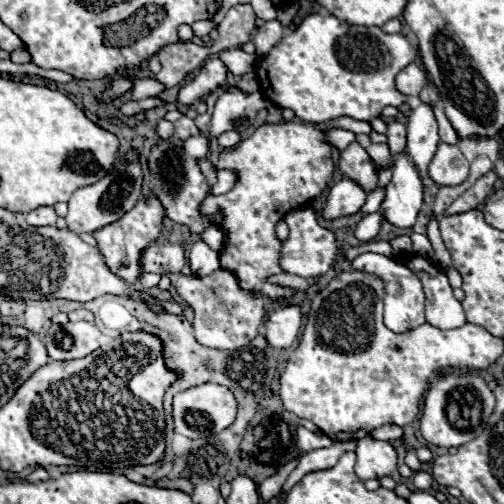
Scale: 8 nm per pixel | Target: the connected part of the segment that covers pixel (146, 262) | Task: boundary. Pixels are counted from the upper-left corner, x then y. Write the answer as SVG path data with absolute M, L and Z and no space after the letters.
M152 244L142 254L144 272L182 272L186 266L184 248L180 244Z

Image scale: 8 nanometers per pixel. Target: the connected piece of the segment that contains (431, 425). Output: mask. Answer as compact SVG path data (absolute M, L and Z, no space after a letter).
M440 374L436 378L436 382L432 382L430 390L426 392L426 400L424 400L424 414L420 418L420 432L424 436L424 440L428 444L434 444L434 446L444 446L444 448L450 448L450 446L460 446L464 442L470 442L472 438L478 436L478 430L458 430L454 428L448 418L446 418L446 400L450 396L450 392L454 390L460 390L460 392L466 392L466 390L474 390L474 394L482 400L482 420L486 420L492 410L494 410L494 394L492 390L486 386L486 382L476 376L476 374Z

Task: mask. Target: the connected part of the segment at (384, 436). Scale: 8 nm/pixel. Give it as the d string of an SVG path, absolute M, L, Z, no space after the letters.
M386 424L386 426L372 430L372 436L378 438L378 440L398 440L398 438L404 436L404 430L396 424Z

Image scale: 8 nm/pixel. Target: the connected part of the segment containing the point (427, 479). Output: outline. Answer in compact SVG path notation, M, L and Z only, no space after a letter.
M416 472L414 476L412 476L412 484L418 488L418 490L430 490L430 486L432 486L432 476L428 474L428 472Z

